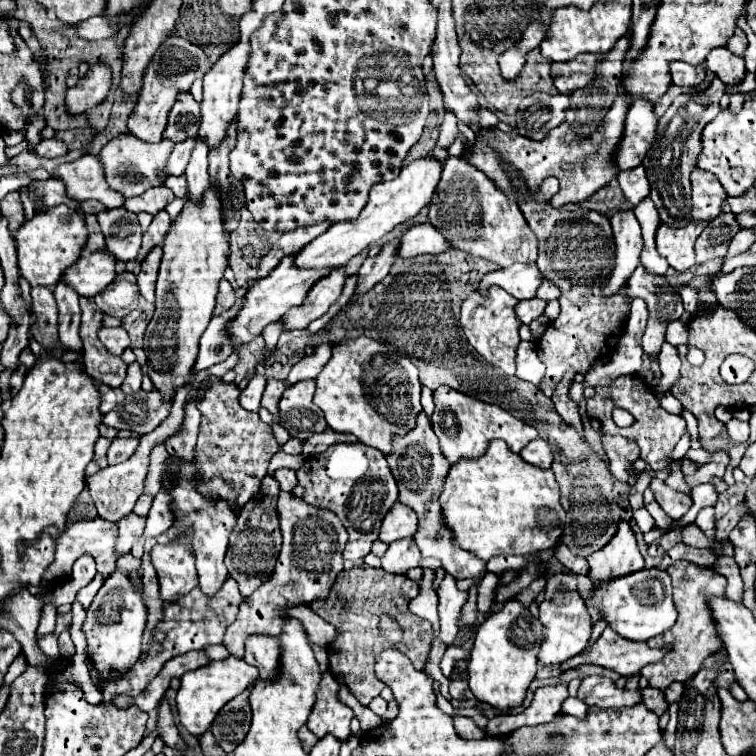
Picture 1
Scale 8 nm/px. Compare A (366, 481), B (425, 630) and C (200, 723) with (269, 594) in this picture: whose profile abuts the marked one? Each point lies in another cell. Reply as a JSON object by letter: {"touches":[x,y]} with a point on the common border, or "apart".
{"A":{"touches":[333,512]},"B":{"touches":[329,589]},"C":{"touches":[237,657]}}

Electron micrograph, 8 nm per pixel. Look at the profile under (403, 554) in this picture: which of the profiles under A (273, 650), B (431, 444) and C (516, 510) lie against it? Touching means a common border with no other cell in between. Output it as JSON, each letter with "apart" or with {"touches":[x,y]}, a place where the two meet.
{"A":"apart","B":{"touches":[416,546]},"C":"apart"}

